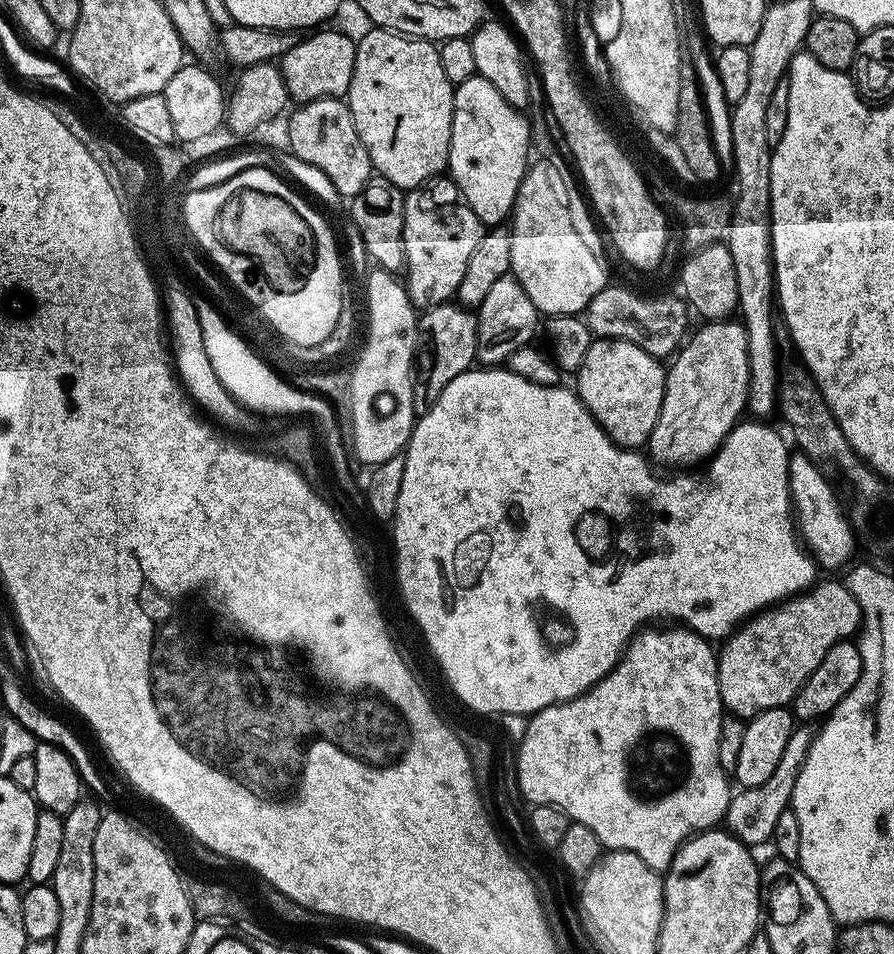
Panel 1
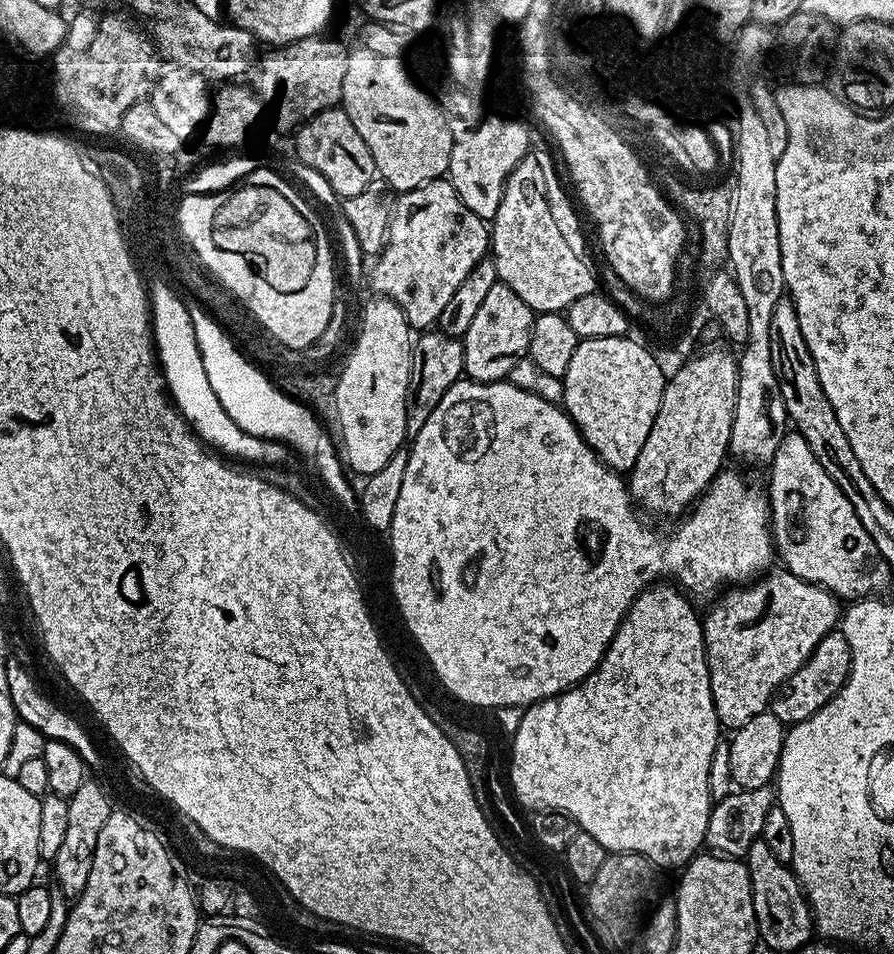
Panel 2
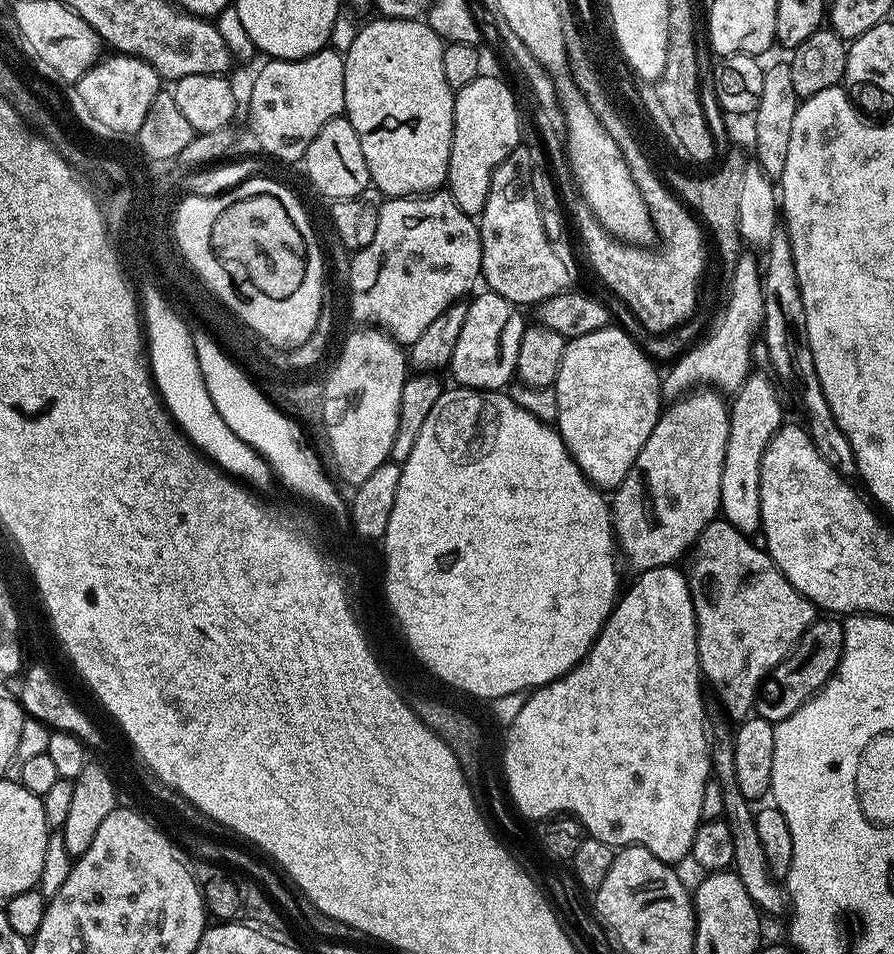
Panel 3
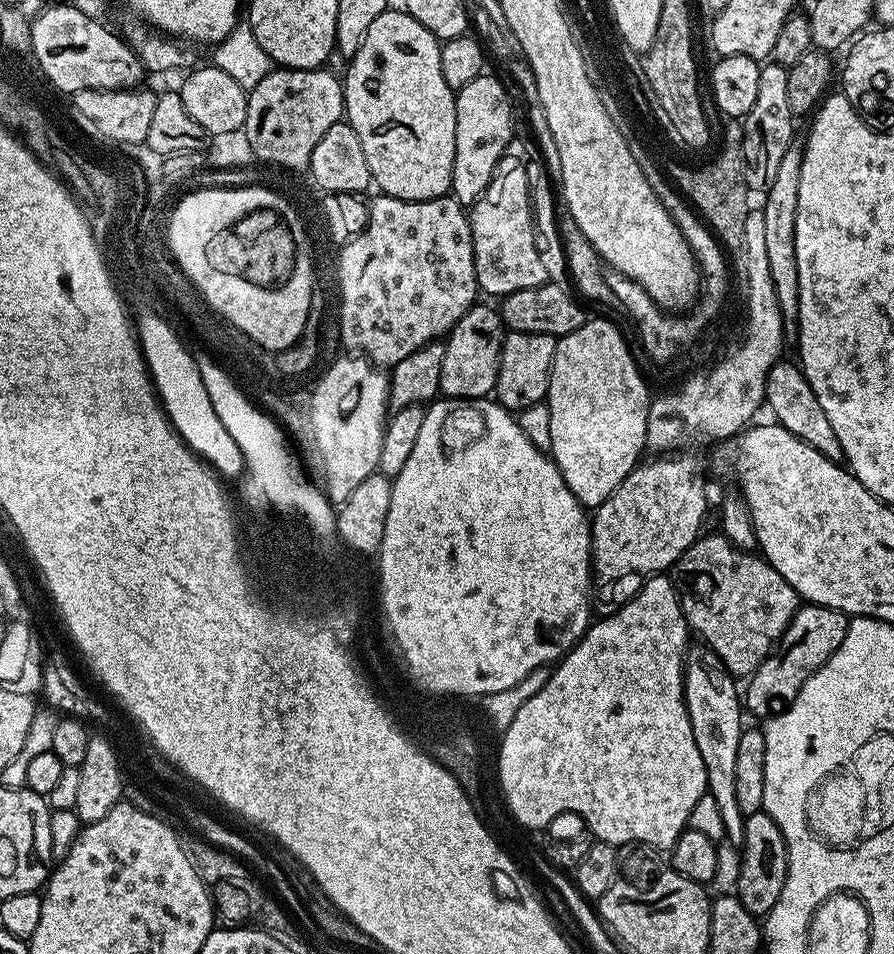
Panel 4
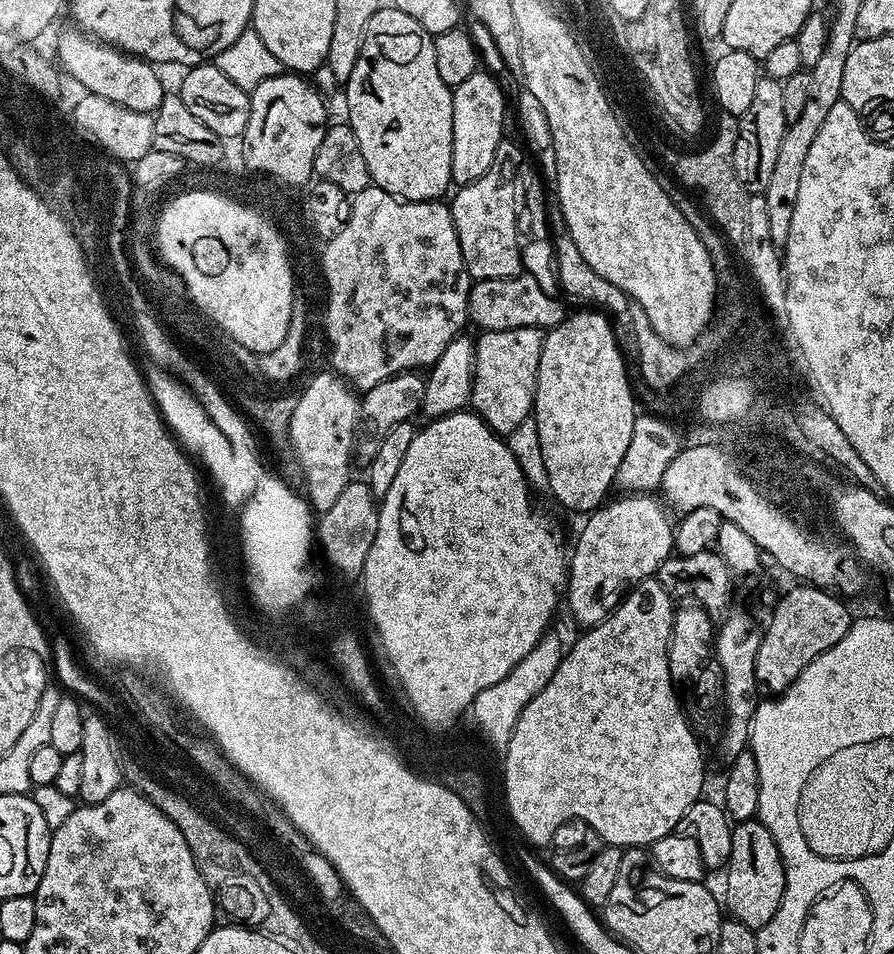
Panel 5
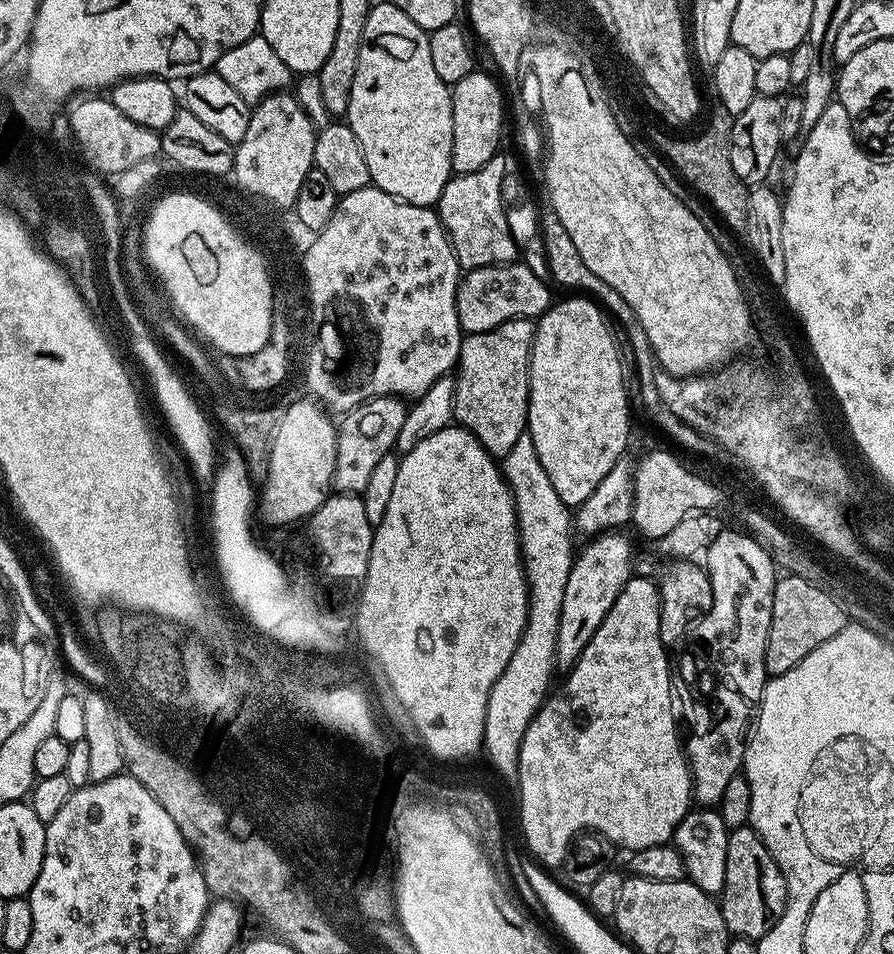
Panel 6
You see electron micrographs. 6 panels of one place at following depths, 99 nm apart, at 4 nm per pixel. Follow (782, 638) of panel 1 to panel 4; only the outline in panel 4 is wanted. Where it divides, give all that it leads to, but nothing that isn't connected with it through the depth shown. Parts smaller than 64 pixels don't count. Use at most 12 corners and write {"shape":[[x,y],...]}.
{"shape":[[701,535],[674,565],[689,629],[733,677],[798,597],[763,555]]}

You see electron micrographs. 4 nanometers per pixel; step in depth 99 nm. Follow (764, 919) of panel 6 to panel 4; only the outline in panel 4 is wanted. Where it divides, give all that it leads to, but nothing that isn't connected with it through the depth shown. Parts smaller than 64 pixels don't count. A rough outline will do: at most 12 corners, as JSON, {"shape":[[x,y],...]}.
{"shape":[[745,816],[734,894],[763,918],[788,877],[778,822]]}

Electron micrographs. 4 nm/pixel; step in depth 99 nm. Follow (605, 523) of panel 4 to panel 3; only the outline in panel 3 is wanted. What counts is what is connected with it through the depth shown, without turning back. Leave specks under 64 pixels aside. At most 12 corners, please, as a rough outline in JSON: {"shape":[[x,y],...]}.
{"shape":[[729,401],[661,411],[610,507],[637,573],[717,519]]}

